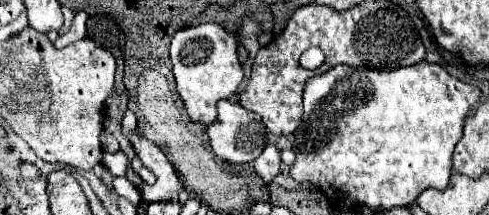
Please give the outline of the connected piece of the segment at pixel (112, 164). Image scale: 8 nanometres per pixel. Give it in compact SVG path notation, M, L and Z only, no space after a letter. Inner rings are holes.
M119 150L116 154L104 154L102 164L116 176L125 175L128 159L125 154Z

